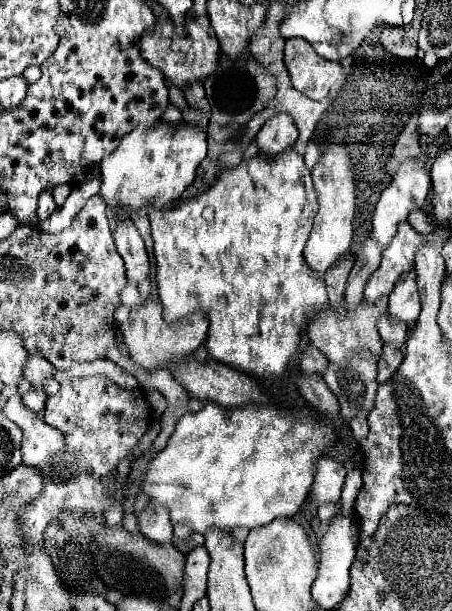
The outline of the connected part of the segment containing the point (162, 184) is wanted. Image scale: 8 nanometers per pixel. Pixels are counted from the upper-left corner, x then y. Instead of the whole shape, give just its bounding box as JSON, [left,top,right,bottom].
[100,121,206,217]

